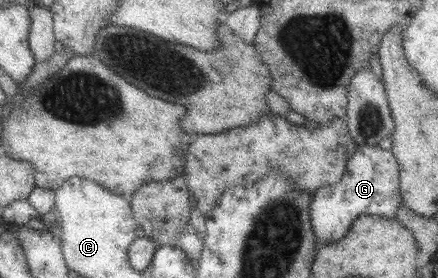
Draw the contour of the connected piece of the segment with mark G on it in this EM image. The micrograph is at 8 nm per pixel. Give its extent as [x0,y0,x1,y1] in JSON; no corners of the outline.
[309,145,401,244]

